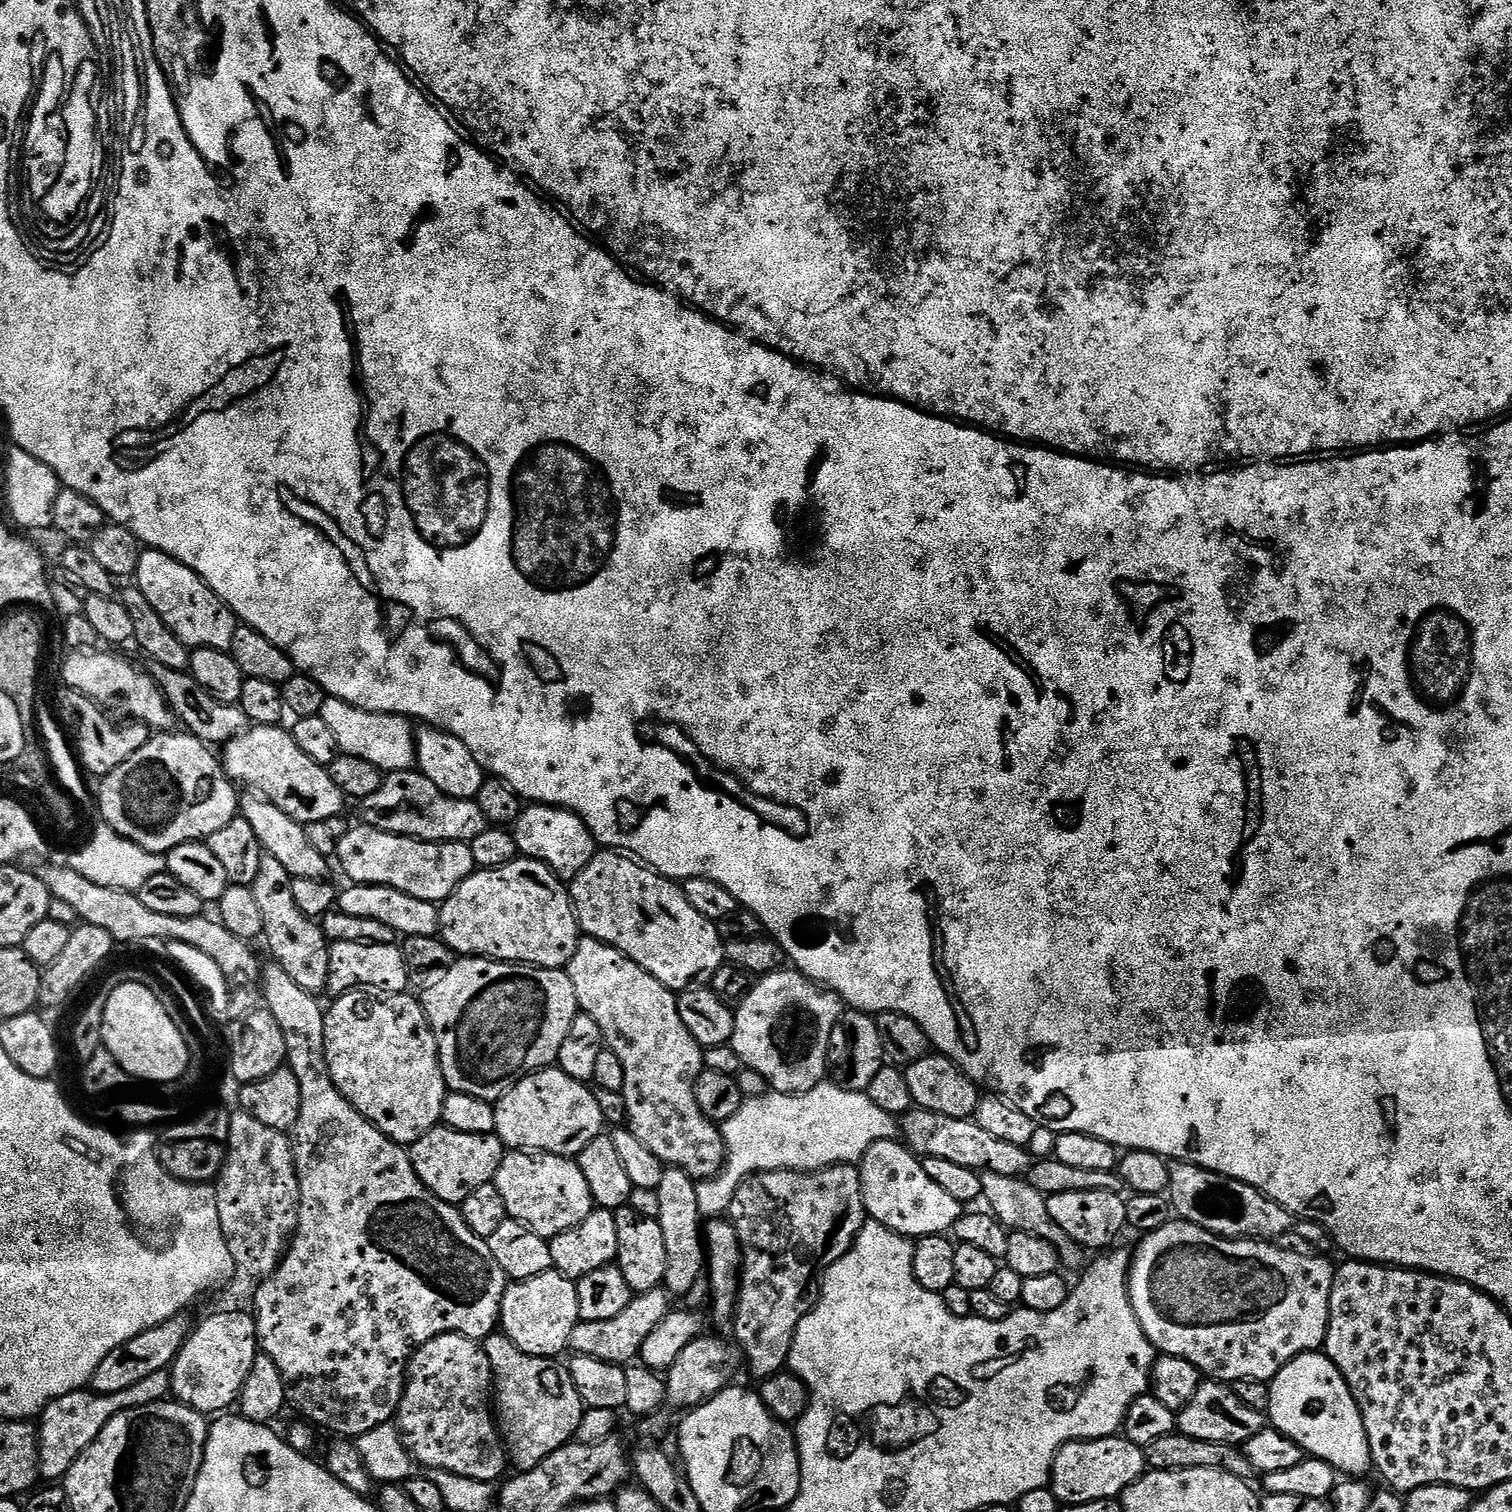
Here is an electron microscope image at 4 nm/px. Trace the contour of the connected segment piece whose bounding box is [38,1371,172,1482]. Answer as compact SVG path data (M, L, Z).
M163 1371L150 1374L150 1378L142 1378L142 1382L138 1382L138 1386L130 1386L130 1390L118 1390L118 1394L100 1396L91 1390L81 1390L51 1400L38 1417L39 1479L44 1482L63 1481L70 1466L74 1466L76 1459L95 1442L98 1434L102 1434L102 1430L114 1417L125 1410L134 1410L138 1406L150 1406L160 1400L167 1400L171 1391L172 1377L167 1371Z

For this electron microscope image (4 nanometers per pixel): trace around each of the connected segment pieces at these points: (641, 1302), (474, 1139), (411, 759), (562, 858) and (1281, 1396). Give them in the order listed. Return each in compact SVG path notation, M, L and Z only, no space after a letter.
M661 1286L633 1295L630 1306L618 1314L618 1318L606 1322L586 1322L581 1320L574 1326L574 1334L570 1334L568 1348L577 1356L602 1358L602 1362L610 1362L621 1366L628 1366L631 1360L635 1361L642 1350L642 1344L670 1311L670 1297L668 1291Z
M447 1126L431 1128L408 1148L408 1157L420 1181L440 1200L457 1206L470 1198L478 1186L486 1186L495 1181L496 1171L505 1155L506 1149L499 1136L462 1134Z
M331 698L325 699L320 717L322 722L327 722L330 725L330 731L338 738L338 746L343 755L366 758L366 762L374 762L374 766L378 766L380 771L385 774L407 772L416 768L416 732L413 721L409 717L394 716L390 712L367 712L361 708L350 706L341 700Z
M529 803L521 807L520 816L514 825L514 835L516 851L521 857L542 862L555 876L565 882L571 882L578 874L582 874L582 870L586 870L586 866L596 857L598 851L596 839L590 834L586 822L582 822L582 818L567 812L564 808L553 808L551 804Z
M1319 1351L1304 1352L1294 1357L1285 1368L1268 1384L1270 1390L1270 1406L1266 1416L1271 1427L1277 1428L1286 1438L1290 1438L1299 1448L1304 1449L1309 1457L1326 1462L1336 1469L1337 1473L1347 1474L1352 1478L1365 1475L1367 1468L1373 1467L1370 1446L1364 1429L1364 1419L1356 1405L1354 1394L1350 1394L1350 1386L1342 1378L1338 1366Z

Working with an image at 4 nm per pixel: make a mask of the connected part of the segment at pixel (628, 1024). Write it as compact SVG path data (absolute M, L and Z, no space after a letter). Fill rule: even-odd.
M593 936L581 938L566 971L570 982L574 982L579 1011L598 1022L605 1045L618 1054L618 1062L622 1062L622 1070L626 1070L622 1099L628 1111L626 1126L634 1138L642 1141L667 1167L682 1170L692 1180L699 1182L719 1176L724 1161L728 1159L728 1151L724 1145L723 1131L710 1118L706 1118L702 1110L698 1110L695 1090L700 1073L706 1068L704 1052L690 1030L686 1030L682 1014L678 1014L677 993L658 982L658 978L638 966L638 962Z

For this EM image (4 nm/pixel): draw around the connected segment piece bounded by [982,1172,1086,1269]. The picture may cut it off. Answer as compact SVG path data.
M986 1172L982 1175L982 1190L984 1191L983 1203L988 1203L985 1204L987 1211L1000 1220L1005 1228L1013 1232L1033 1232L1046 1238L1046 1242L1050 1242L1058 1250L1061 1265L1065 1269L1076 1268L1080 1263L1082 1263L1081 1265L1085 1263L1085 1249L1073 1242L1070 1234L1066 1234L1066 1230L1062 1230L1062 1226L1058 1226L1058 1222L1054 1222L1054 1218L1050 1218L1048 1197L1042 1195L1038 1190L1034 1190L1034 1186L1027 1178L999 1176L993 1172Z

